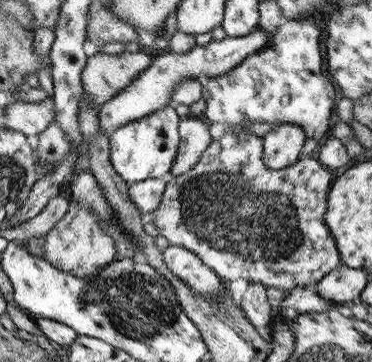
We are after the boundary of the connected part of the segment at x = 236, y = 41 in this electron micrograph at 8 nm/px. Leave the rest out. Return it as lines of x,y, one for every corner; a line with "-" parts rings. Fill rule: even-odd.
259,26
248,35
242,37
228,37
212,39
205,45
195,45
186,53
175,54
168,52
165,55
152,57
150,65
124,87
112,99
105,101
97,110
99,131
110,135
120,125
126,125
133,119
140,119
151,111
158,111
170,105
170,96
175,85
184,77
213,78
228,73
236,67
246,55
256,53
264,47
271,35
265,33

